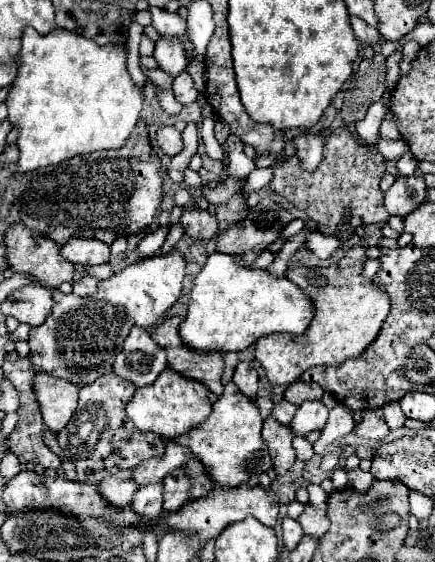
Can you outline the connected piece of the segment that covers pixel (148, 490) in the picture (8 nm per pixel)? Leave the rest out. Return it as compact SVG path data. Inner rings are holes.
M163 482L141 486L131 502L133 510L147 518L157 518L163 512L163 486Z

